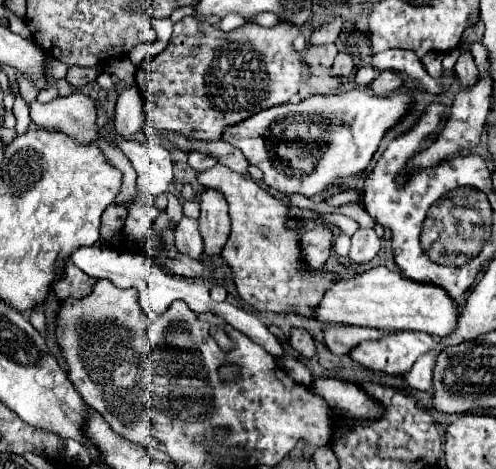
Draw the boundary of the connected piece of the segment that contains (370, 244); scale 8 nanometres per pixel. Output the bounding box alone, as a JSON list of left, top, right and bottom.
[348,228,380,266]

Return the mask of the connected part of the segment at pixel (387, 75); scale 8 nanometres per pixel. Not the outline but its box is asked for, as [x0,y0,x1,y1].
[372,70,404,94]

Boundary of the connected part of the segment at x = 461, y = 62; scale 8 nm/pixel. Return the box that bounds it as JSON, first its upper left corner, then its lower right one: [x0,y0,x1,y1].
[454,50,478,88]

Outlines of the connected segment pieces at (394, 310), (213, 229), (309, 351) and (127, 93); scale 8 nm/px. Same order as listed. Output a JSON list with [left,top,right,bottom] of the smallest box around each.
[[314,266,460,336],[200,192,230,264],[290,328,316,358],[115,86,142,140]]

